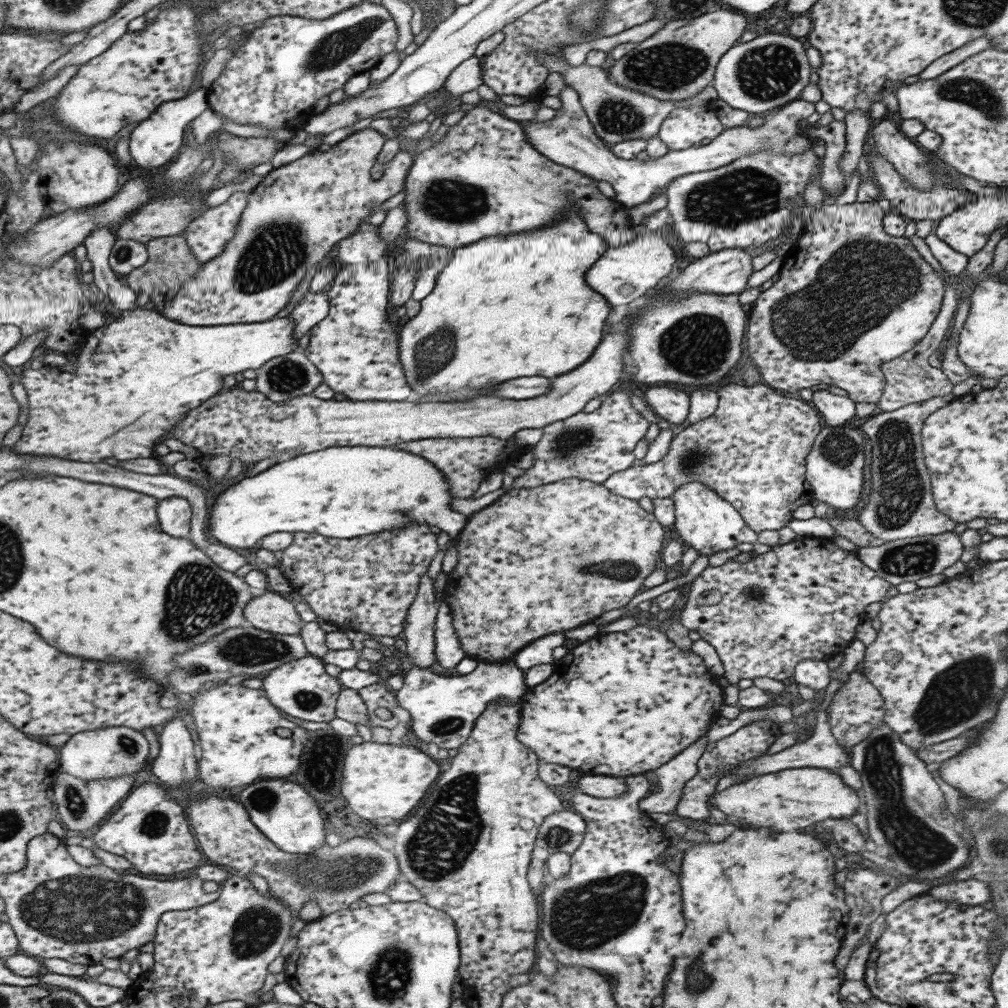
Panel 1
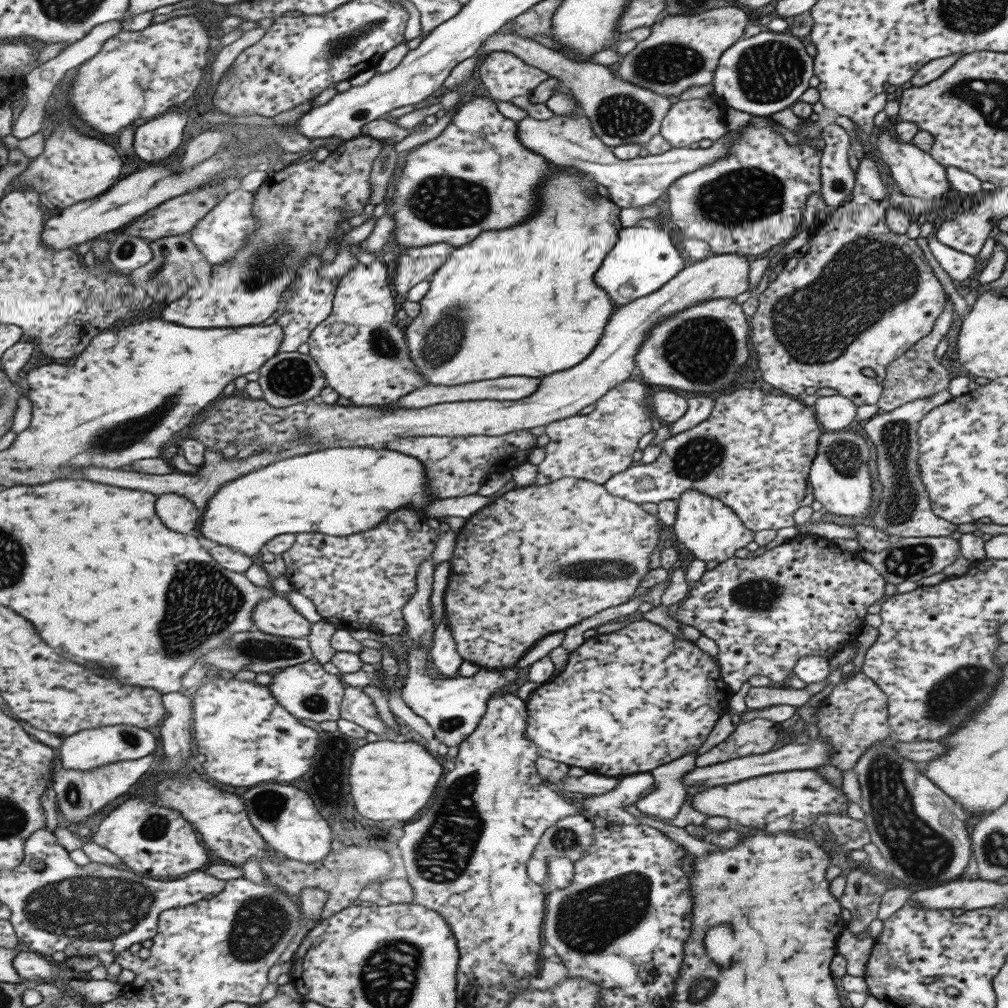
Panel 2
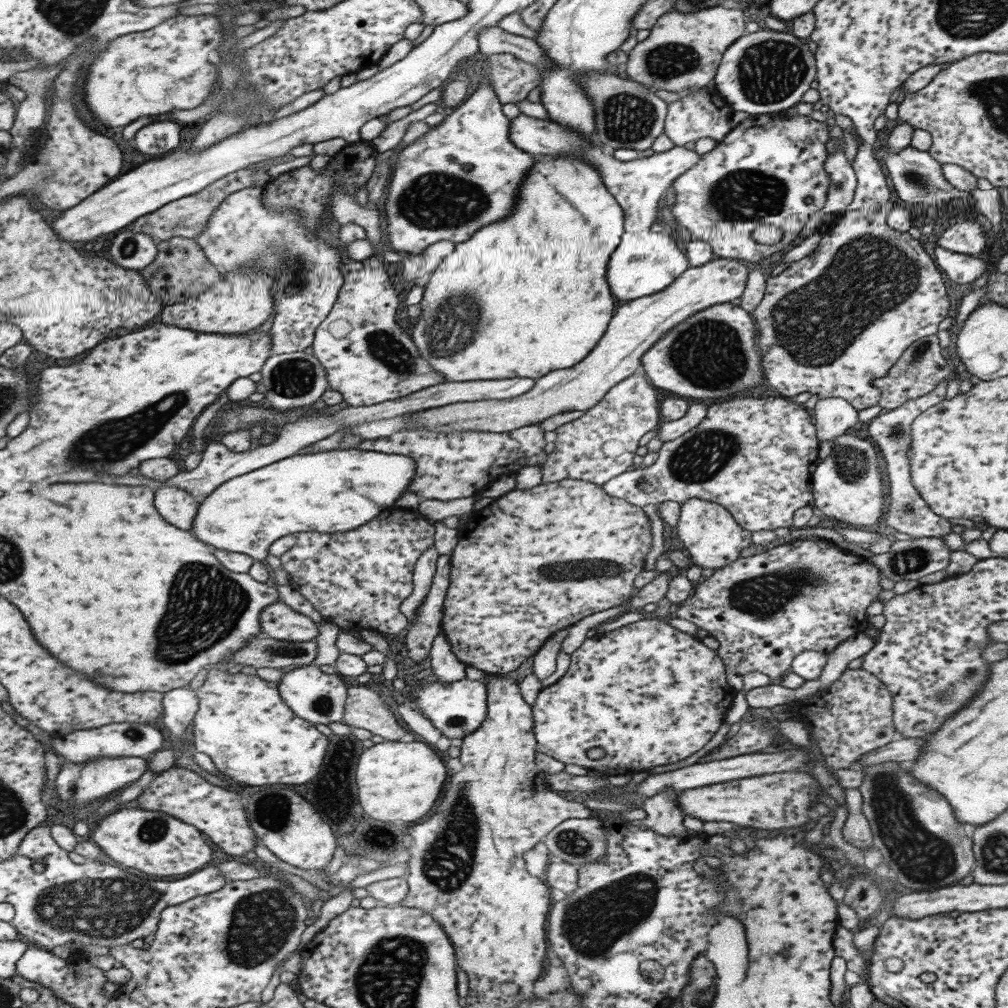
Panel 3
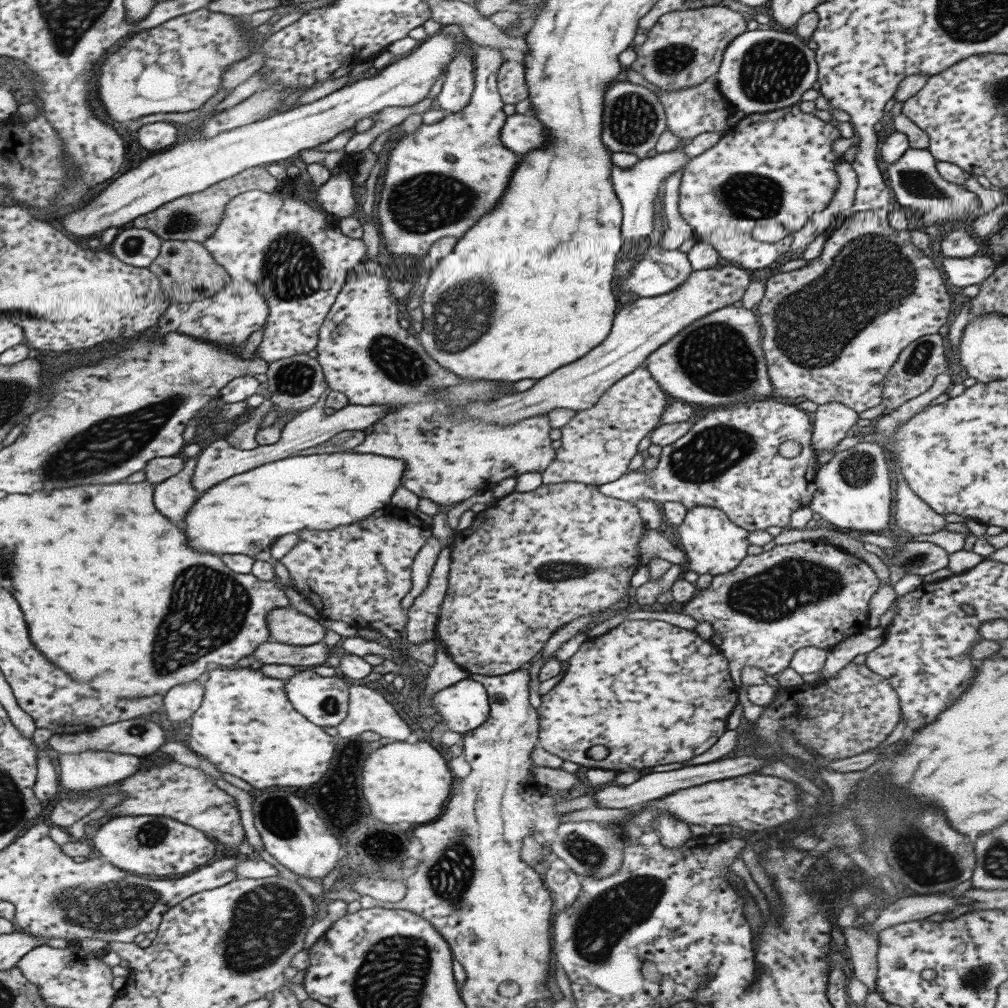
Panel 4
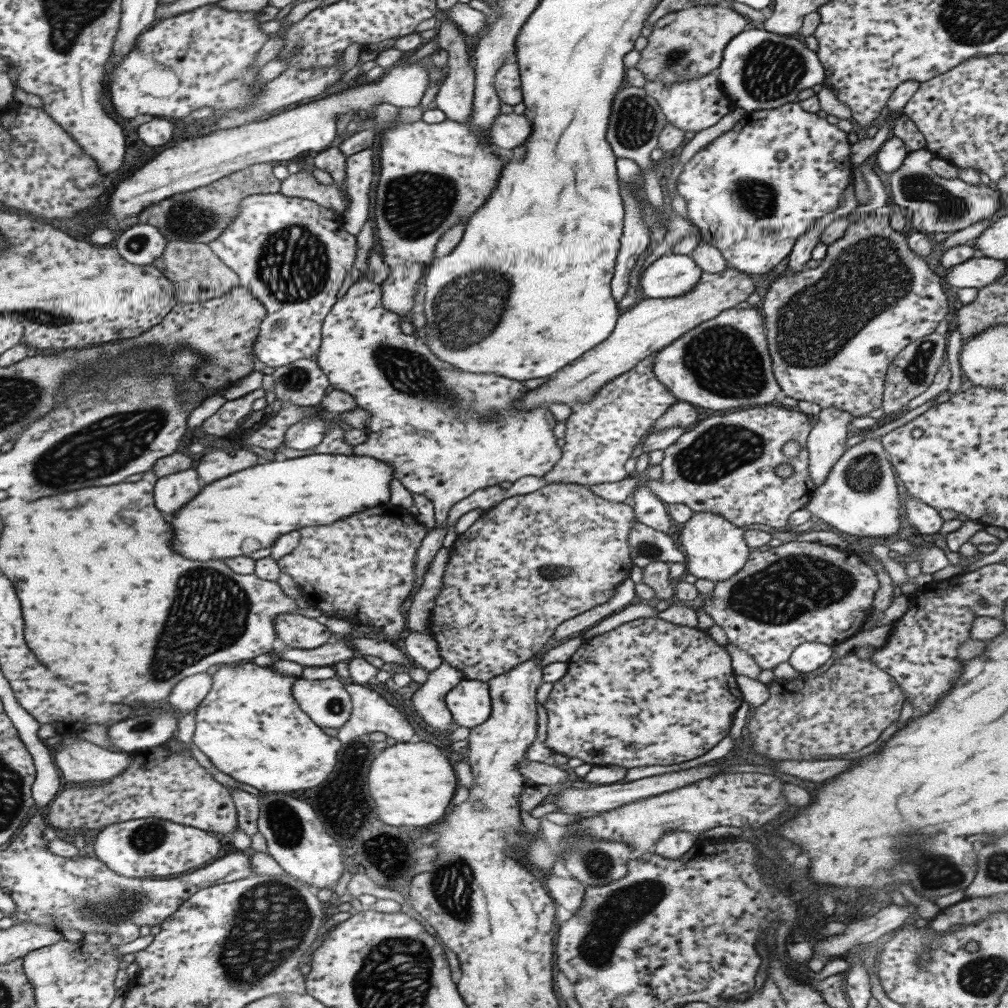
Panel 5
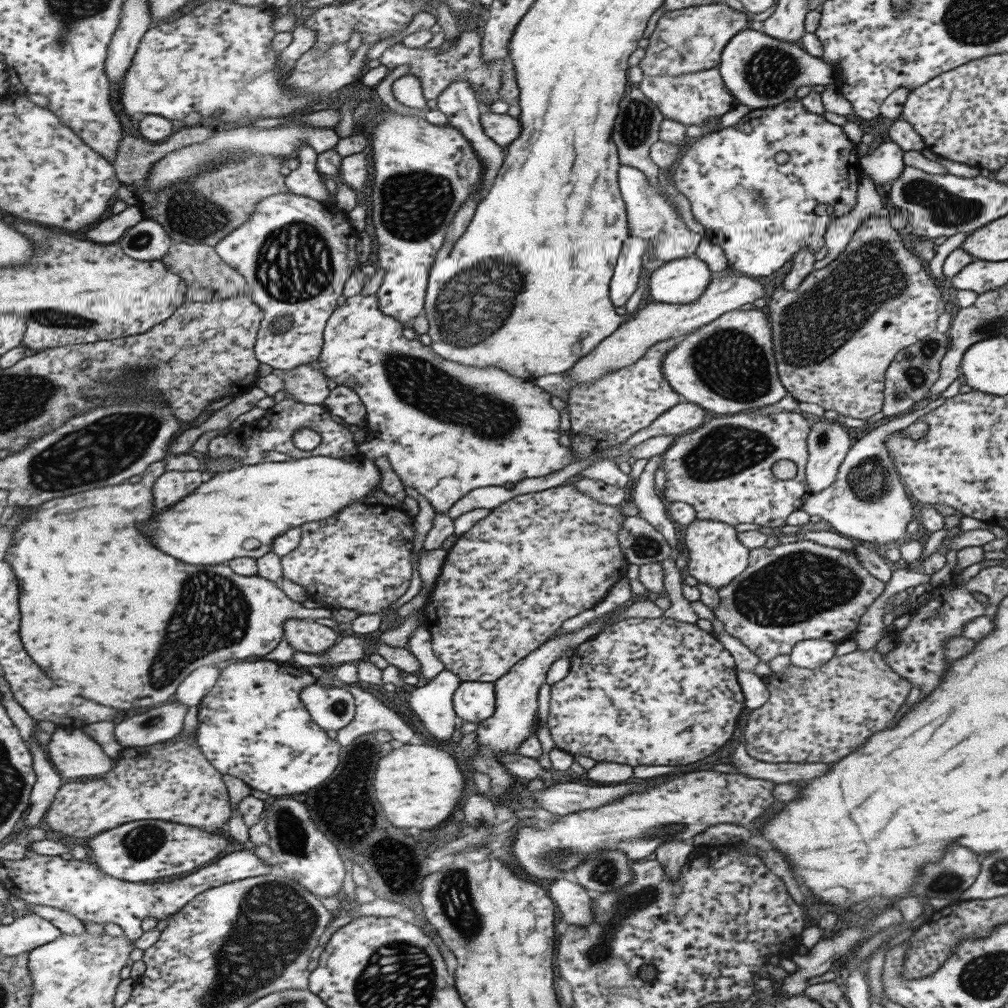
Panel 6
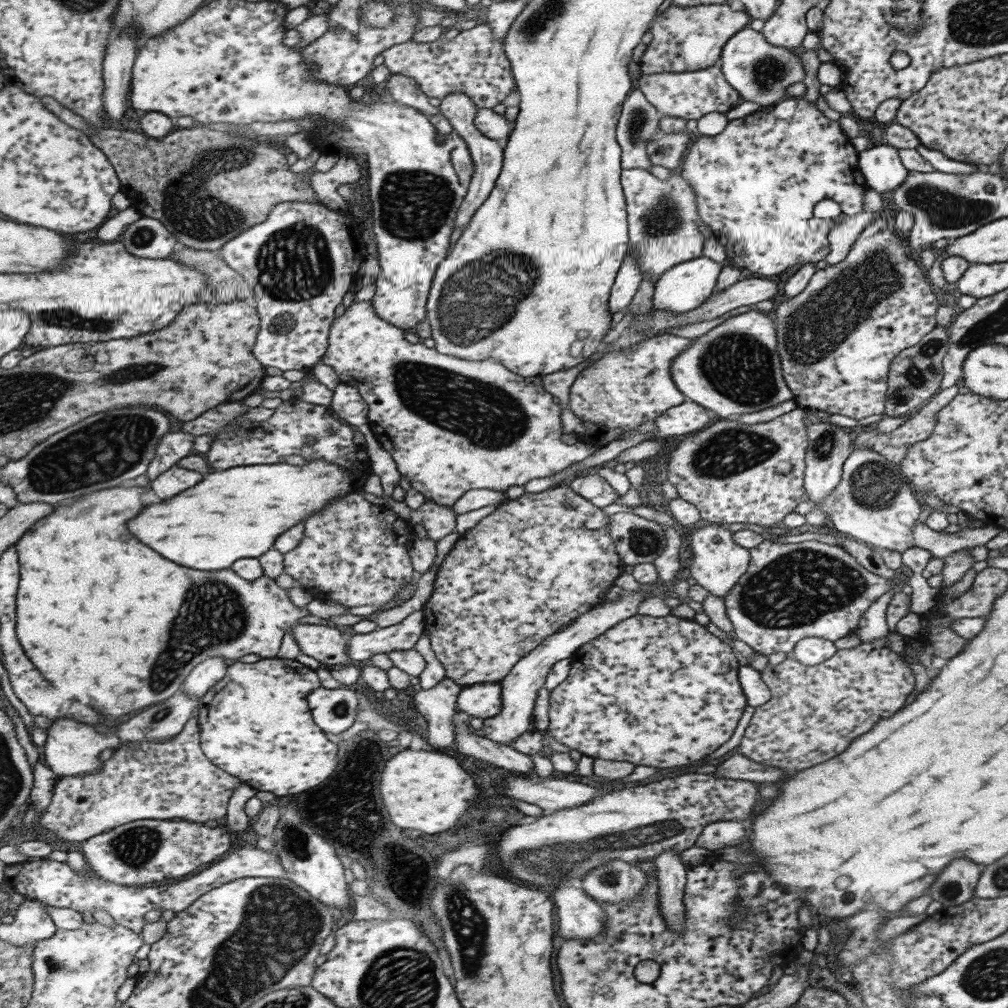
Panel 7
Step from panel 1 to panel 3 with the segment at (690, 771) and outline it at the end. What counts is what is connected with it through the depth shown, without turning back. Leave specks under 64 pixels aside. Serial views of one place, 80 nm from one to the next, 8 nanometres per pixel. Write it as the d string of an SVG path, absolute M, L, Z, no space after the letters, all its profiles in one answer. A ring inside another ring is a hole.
M667 789L644 798L641 808L646 816L641 819L641 826L663 836L687 837L686 828L682 825L684 814L676 801L678 793L679 791Z

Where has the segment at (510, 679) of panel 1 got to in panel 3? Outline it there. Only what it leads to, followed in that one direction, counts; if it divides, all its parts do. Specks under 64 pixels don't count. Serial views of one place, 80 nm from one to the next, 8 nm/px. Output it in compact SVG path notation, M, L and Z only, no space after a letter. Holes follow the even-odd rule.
M450 555L438 556L428 593L409 623L411 627L407 631L405 645L408 657L415 665L428 656L433 638L441 632L442 602L448 589L449 571ZM461 679L453 682L421 681L410 689L410 697L439 730L441 736L458 743L466 734L473 732L484 721L486 715L486 682L481 679Z

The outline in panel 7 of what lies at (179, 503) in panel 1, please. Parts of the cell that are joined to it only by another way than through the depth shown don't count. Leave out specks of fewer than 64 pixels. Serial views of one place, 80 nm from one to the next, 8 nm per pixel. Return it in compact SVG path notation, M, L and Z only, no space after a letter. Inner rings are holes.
M174 465L168 468L160 476L157 476L149 488L155 492L155 496L159 500L165 500L165 498L171 498L175 494L179 494L181 490L197 484L201 480L201 475L197 476L195 472L189 472L189 470L183 470Z

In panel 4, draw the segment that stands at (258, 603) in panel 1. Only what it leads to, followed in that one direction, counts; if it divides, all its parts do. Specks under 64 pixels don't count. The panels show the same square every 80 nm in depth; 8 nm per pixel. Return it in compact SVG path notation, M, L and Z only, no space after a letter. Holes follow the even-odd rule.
M290 606L269 610L265 623L271 640L288 645L312 645L319 643L324 635L324 627L319 622L299 614Z

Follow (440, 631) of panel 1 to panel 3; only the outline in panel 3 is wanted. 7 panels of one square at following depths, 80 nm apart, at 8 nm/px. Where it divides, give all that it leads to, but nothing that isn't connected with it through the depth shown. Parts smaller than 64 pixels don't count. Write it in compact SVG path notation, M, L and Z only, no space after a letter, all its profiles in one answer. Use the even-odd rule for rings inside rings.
M443 633L435 635L428 655L430 668L437 681L453 682L464 678L465 665L451 652L449 641Z

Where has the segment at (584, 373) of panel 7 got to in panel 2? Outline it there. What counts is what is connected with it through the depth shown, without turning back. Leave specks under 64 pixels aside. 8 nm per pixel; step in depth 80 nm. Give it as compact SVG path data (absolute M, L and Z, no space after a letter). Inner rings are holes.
M632 376L598 398L594 402L595 408L588 414L575 414L545 425L549 441L543 446L543 460L536 465L533 485L547 485L565 477L603 485L613 474L631 467L631 454L637 448L639 438L651 429L646 398L645 385Z

